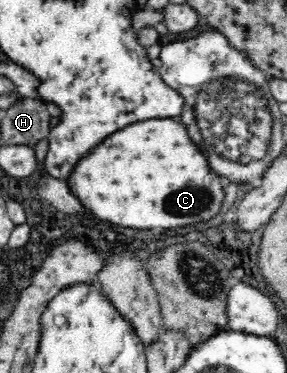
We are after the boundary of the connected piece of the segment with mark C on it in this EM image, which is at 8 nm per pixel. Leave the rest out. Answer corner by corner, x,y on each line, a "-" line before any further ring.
165,118
165,119
152,119
147,121
139,121
136,124
129,124
127,127
120,129
109,136
109,139
105,138
101,143
95,144
95,149
85,153
85,157
81,157
81,161
77,161
77,165
71,169
71,173
66,177
66,184
69,188
70,194
77,197
77,201
81,203
86,213
93,213
96,219
109,221
114,225
119,225
120,227
131,227
133,229
145,229
148,230
161,230
161,229
171,229
172,227
183,227
189,223
195,222
205,222
209,217
213,217
223,201
223,179
219,183
220,177
218,173
213,172
211,168
207,167
207,161
209,157
203,157
202,149
197,149
200,147
199,142
192,142
188,133
185,131
185,126
180,122
176,121
175,118

